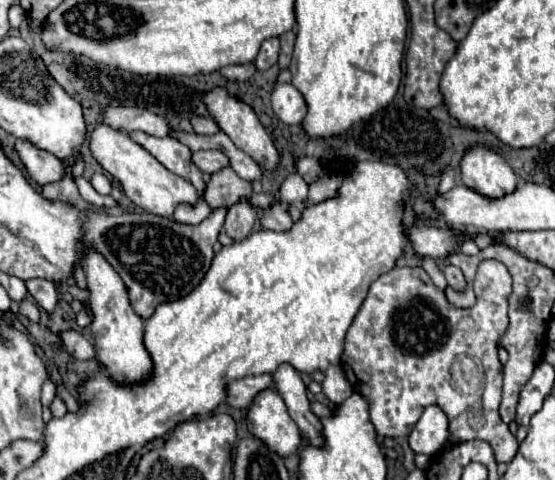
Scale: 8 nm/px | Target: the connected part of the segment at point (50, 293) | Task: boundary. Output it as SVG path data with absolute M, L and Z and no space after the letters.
M31 278L25 284L27 284L29 294L37 300L37 304L51 316L57 306L57 300L59 300L59 294L57 294L53 282L43 280L43 278Z

